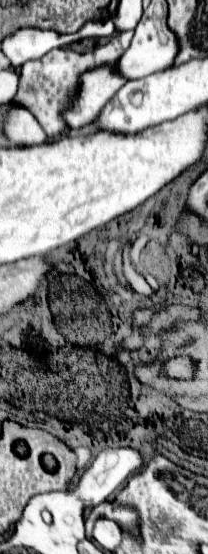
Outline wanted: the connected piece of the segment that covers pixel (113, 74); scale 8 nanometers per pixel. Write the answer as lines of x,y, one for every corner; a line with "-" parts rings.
112,63
94,67
84,71
78,77
78,89
74,99
66,111
62,111
62,119
70,129
80,129
98,119
98,113
106,107
106,101
118,93
118,89
126,83
126,77
118,75

